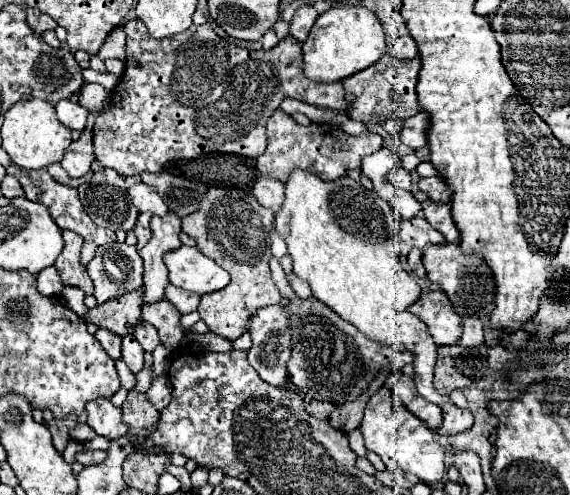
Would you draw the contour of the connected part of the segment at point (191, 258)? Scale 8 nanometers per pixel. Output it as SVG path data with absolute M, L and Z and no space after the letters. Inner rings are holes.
M182 245L180 249L166 253L164 263L172 285L198 295L220 291L230 283L228 271L202 255L196 247Z

